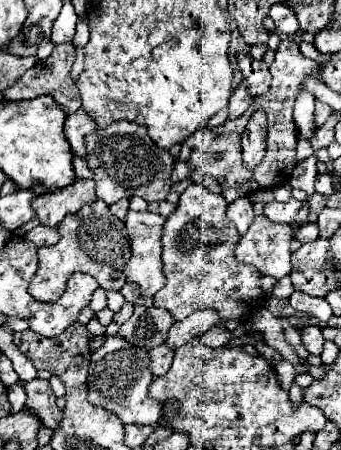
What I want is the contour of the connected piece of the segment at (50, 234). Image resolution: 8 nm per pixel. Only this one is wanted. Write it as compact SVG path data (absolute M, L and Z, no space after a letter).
M35 226L31 231L27 232L23 238L31 242L35 242L37 246L47 246L47 244L57 244L59 242L59 232L57 226L49 228L49 226Z

